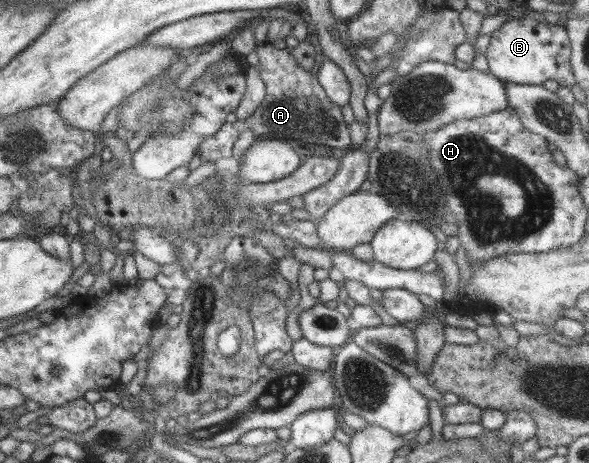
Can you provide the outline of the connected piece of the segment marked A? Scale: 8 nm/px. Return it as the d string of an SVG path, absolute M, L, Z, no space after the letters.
M262 44L254 49L257 53L258 77L266 87L266 95L256 112L252 113L246 121L233 123L224 122L214 135L204 137L196 151L194 157L199 157L201 163L213 163L220 157L232 156L232 147L238 135L243 131L250 131L254 141L258 139L278 139L286 142L286 139L295 139L290 146L295 153L303 153L302 148L307 148L305 153L309 153L310 143L316 145L351 145L348 134L350 129L343 123L341 108L336 106L326 98L324 89L318 84L317 77L310 74L310 70L302 70L296 65L292 54L284 49L277 49L272 44Z

